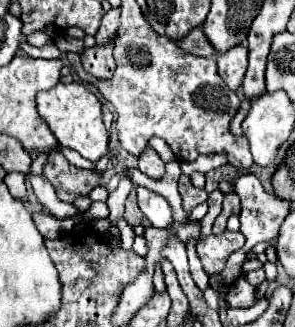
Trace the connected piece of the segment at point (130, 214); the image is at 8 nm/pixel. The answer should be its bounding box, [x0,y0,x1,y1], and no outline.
[124,191,150,225]

